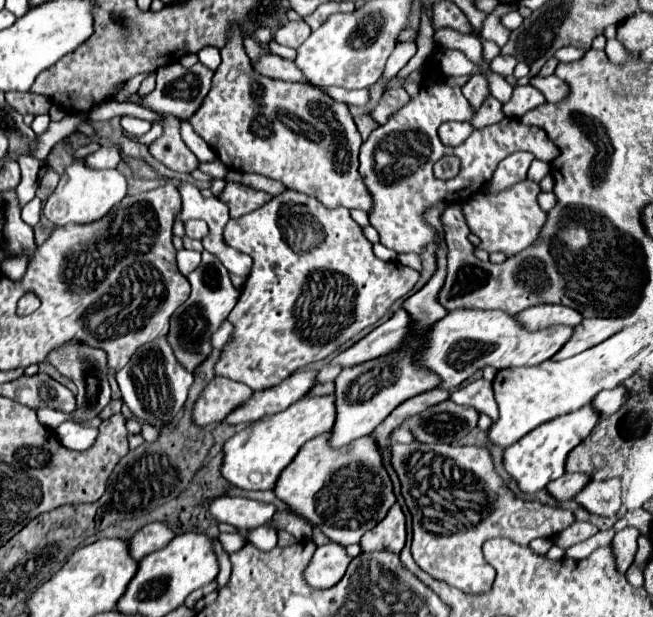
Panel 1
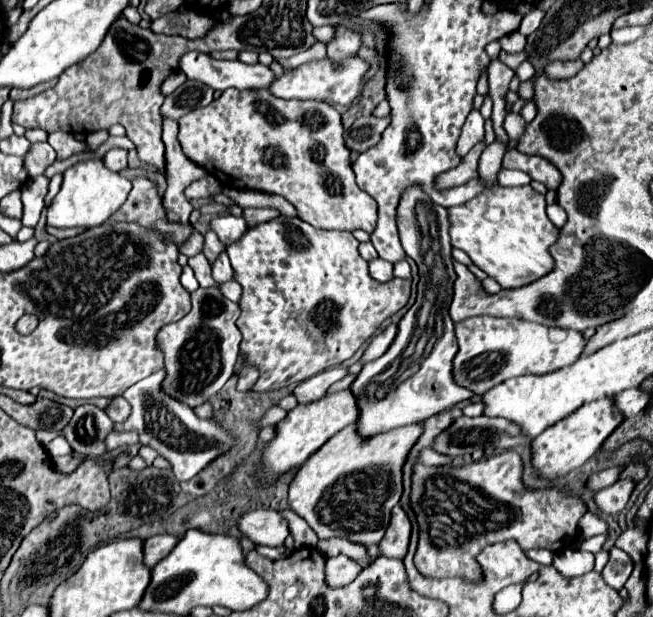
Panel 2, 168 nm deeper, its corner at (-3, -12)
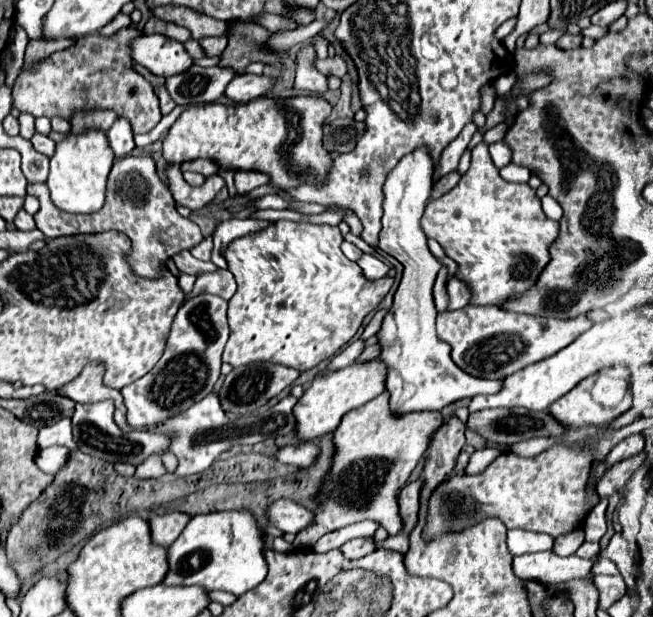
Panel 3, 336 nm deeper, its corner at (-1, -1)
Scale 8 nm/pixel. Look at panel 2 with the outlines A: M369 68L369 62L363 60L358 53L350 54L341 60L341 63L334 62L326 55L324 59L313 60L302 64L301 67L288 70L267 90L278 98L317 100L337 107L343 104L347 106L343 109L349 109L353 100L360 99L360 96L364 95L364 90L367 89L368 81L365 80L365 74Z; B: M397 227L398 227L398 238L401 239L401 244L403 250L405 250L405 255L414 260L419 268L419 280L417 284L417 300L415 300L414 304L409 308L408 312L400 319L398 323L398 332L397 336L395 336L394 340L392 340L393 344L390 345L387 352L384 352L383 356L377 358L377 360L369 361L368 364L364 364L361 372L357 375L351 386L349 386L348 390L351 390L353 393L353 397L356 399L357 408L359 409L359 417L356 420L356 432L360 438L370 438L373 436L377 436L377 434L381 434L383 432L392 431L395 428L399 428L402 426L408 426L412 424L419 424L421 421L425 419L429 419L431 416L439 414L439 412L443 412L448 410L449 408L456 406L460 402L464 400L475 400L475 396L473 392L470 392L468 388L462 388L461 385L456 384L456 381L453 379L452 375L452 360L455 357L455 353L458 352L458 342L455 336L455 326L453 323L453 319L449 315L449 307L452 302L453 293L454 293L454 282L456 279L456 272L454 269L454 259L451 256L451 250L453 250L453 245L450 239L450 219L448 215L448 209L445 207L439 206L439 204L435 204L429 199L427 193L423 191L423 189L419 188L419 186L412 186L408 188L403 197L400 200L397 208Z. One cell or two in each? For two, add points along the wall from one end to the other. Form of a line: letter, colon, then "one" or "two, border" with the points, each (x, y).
A: one
B: one

